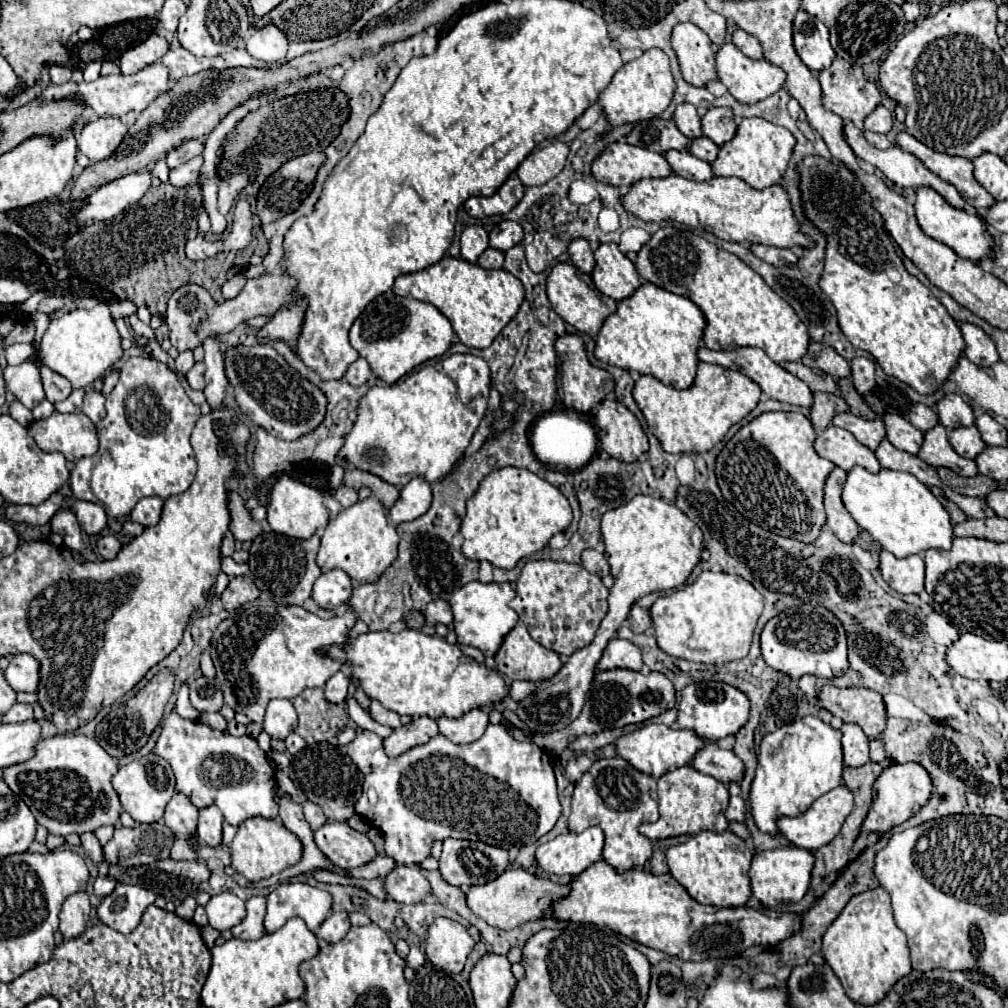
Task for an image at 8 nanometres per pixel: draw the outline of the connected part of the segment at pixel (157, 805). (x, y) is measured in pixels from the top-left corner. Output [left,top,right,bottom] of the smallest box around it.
[113,753,175,823]

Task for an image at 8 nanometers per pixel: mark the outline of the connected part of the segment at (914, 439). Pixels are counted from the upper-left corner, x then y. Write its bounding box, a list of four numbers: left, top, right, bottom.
[883,415,923,455]

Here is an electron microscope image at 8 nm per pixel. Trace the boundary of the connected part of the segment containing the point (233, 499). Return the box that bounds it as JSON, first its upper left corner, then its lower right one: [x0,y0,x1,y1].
[229,491,263,541]

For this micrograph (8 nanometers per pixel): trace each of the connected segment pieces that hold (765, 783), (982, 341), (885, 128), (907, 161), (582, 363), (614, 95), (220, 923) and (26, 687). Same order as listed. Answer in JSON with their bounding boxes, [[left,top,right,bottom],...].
[[751,715,845,835],[959,323,999,367],[865,105,893,133],[845,123,967,207],[555,335,615,413],[597,49,673,127],[205,893,245,931],[5,655,41,693]]

